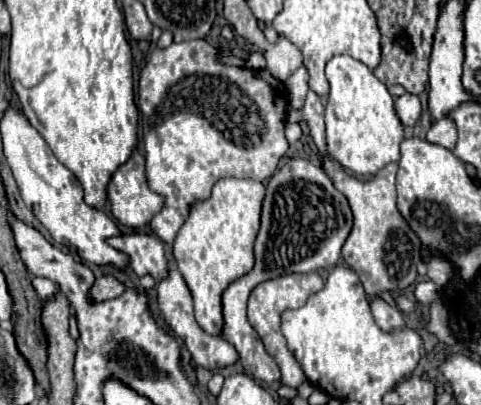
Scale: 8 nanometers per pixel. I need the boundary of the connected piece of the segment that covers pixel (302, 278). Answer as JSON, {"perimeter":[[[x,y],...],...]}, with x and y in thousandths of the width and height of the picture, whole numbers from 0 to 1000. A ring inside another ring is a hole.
{"perimeter":[[[638,672],[638,677],[593,677],[568,691],[551,691],[538,706],[526,711],[518,746],[514,746],[514,785],[518,800],[530,810],[530,820],[538,825],[538,835],[551,849],[555,874],[576,894],[580,914],[584,914],[584,948],[601,953],[601,958],[617,958],[622,948],[630,948],[638,933],[626,914],[626,904],[617,899],[617,889],[609,884],[609,874],[597,859],[597,844],[584,825],[584,770],[597,760],[617,760],[634,751],[634,736],[642,736],[642,726],[655,726],[659,716],[672,711],[672,691],[659,672]]]}

